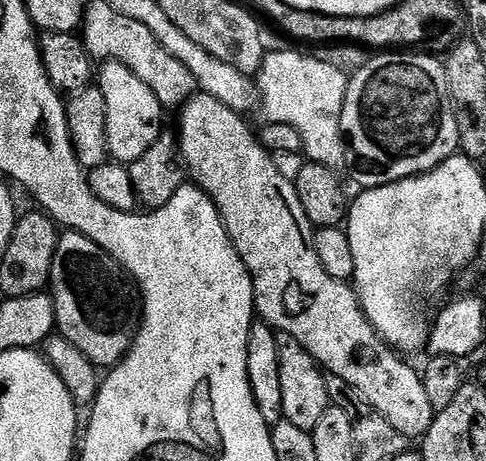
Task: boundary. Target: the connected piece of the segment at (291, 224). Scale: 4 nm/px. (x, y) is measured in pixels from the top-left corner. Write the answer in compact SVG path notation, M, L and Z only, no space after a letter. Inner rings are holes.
M199 92L195 97L191 98L178 111L179 130L177 129L177 137L179 139L179 153L182 161L185 163L186 169L189 171L189 178L196 186L200 186L204 192L213 200L213 204L218 208L219 215L223 218L225 228L231 237L231 243L237 248L237 252L242 256L245 268L249 272L249 276L253 280L253 292L255 293L255 313L264 322L271 325L271 329L280 333L293 336L293 340L297 340L297 344L301 344L301 348L305 348L305 352L309 352L315 357L315 361L327 374L333 376L341 376L341 380L345 380L345 384L353 384L361 392L361 396L365 396L365 400L369 400L369 404L373 404L373 408L377 408L377 412L381 412L381 416L385 416L385 420L389 420L389 424L393 424L393 428L397 428L397 432L401 432L401 436L405 436L409 440L422 439L424 434L429 432L429 428L433 424L436 413L432 405L429 404L428 393L425 392L425 384L423 383L422 373L418 369L416 371L410 366L408 359L404 355L394 351L388 346L387 342L373 328L373 324L365 316L365 312L361 308L358 297L348 283L341 280L333 280L333 276L329 276L329 272L325 272L325 268L321 268L321 260L317 260L317 252L315 251L315 232L316 228L311 225L309 216L305 214L305 209L301 206L301 200L298 199L298 194L295 191L295 183L290 177L288 179L279 171L279 166L274 157L263 147L262 141L253 131L247 127L247 118L242 114L233 112L233 108L225 108L225 104L221 104L221 100L217 100L213 96Z

